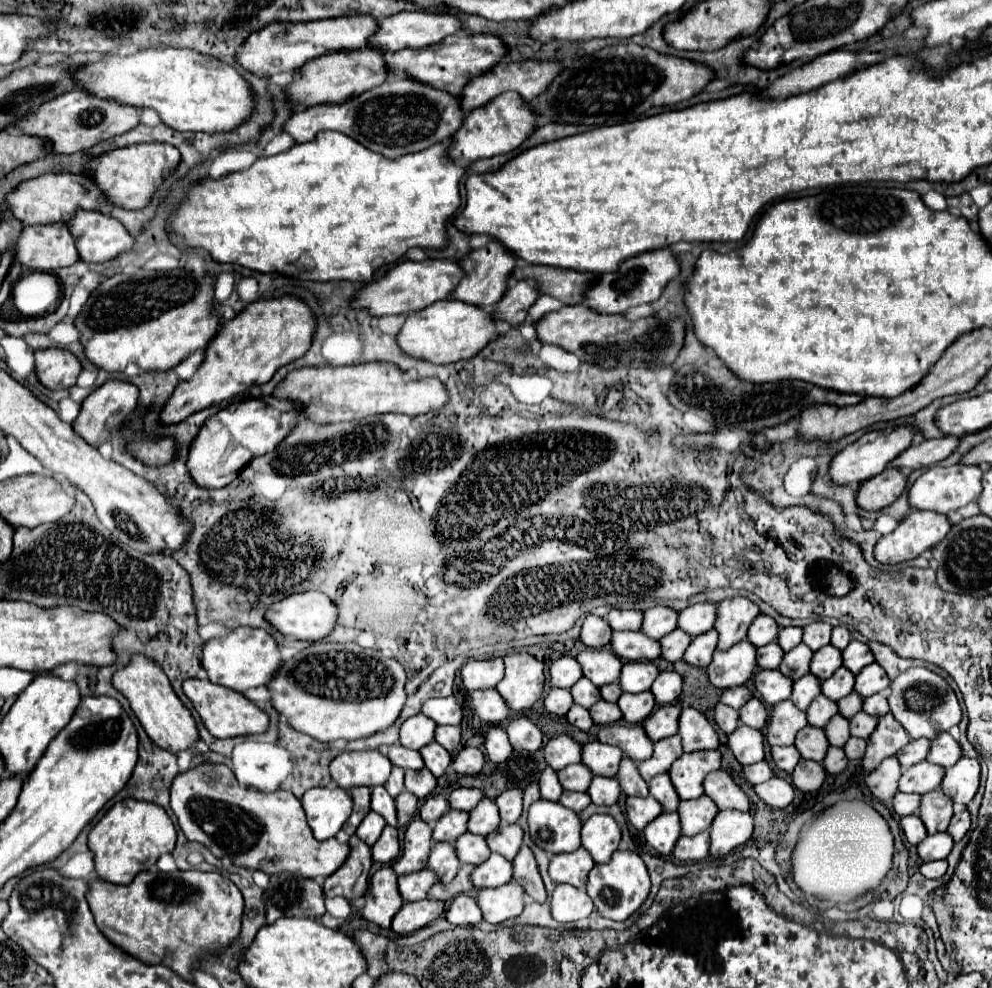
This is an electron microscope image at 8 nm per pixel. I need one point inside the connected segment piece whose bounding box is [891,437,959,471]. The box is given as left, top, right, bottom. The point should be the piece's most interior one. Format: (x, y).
(927, 453)

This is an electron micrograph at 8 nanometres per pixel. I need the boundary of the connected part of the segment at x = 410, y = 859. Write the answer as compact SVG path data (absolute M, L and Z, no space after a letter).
M415 817L405 831L403 853L399 855L399 859L393 861L391 867L397 875L421 871L423 867L427 867L429 851L431 851L431 827L419 817Z

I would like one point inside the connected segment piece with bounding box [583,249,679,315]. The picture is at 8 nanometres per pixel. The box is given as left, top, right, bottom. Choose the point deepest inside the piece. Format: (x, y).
(641, 280)

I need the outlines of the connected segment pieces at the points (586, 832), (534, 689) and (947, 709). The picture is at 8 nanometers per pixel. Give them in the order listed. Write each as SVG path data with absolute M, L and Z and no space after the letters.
M593 815L583 823L581 847L587 849L597 865L607 863L619 847L621 829L609 815Z
M511 653L505 657L505 677L497 685L497 691L505 697L509 711L531 709L541 699L543 685L545 675L541 661L529 653Z
M911 667L903 671L899 677L895 677L895 681L891 681L889 687L891 687L891 695L887 697L889 709L893 717L907 729L911 739L919 737L935 739L941 731L949 731L953 725L961 721L961 707L955 697L955 691L941 675L925 667Z

